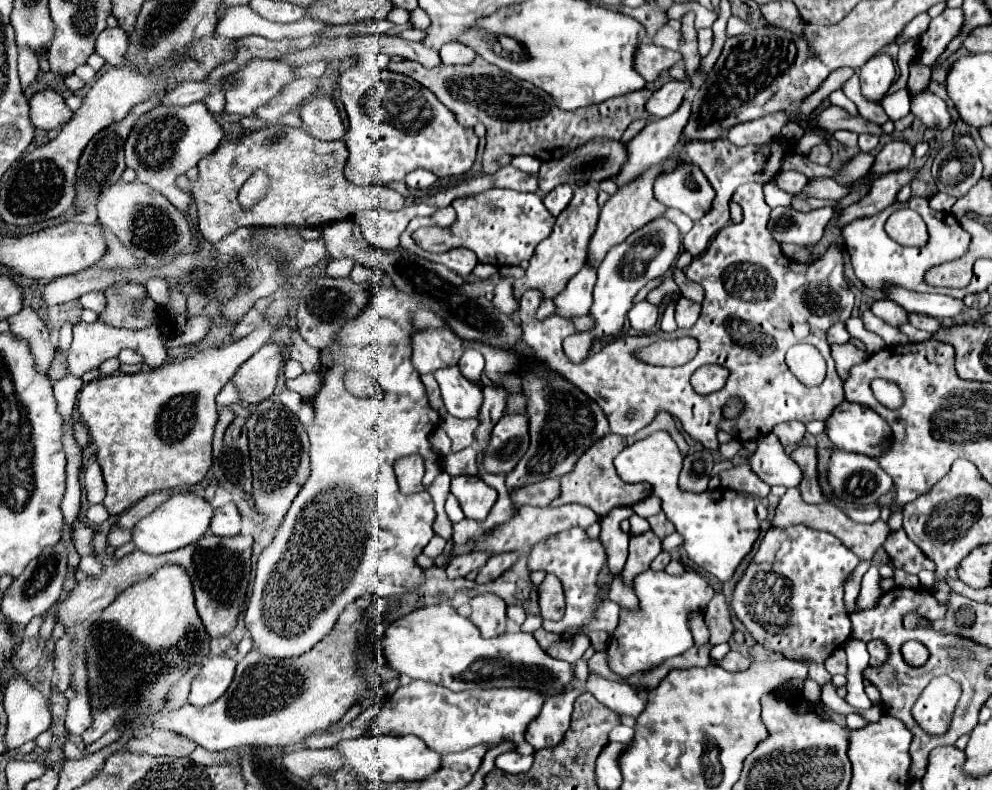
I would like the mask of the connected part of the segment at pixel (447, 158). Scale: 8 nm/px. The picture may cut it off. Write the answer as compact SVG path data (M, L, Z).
M350 67L340 75L340 99L346 107L350 131L346 133L346 147L350 157L344 165L344 177L354 185L388 185L392 181L404 181L404 177L414 169L428 169L440 179L460 177L468 173L476 161L478 135L472 127L458 123L456 115L442 105L432 91L422 87L418 81L392 73L388 69L368 73L364 69Z

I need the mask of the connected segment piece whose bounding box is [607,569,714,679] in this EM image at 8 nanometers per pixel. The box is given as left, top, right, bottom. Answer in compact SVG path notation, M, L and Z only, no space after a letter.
M650 569L634 579L634 591L640 599L640 605L636 611L620 613L620 625L612 633L610 645L607 647L610 669L622 679L634 673L648 673L666 659L688 651L694 641L686 625L686 613L690 609L704 609L714 597L714 589L710 587L710 583L694 571L686 571L680 577L672 577L666 571Z

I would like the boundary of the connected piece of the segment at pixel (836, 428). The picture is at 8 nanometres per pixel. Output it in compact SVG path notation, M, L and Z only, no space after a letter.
M842 401L826 419L826 435L832 445L842 451L876 457L890 439L890 427L876 411L858 403Z

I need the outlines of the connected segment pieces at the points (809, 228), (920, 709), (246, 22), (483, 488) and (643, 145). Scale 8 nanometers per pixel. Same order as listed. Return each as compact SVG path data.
M776 207L772 209L768 231L776 241L796 243L796 245L816 245L822 235L824 227L832 217L832 207L822 207L816 211L796 211L792 207Z
M936 677L928 683L916 705L912 707L912 717L920 729L928 735L944 735L948 723L952 721L954 707L960 699L960 683L948 677Z
M242 5L242 7L232 7L224 13L224 17L218 21L216 33L224 39L260 35L270 41L278 41L278 39L288 39L288 37L312 35L320 29L324 29L324 25L310 19L302 19L296 23L272 23L260 17L258 13L254 13L248 5Z
M470 475L452 477L450 493L458 499L464 515L468 519L478 519L478 521L486 519L488 511L492 509L494 501L496 501L496 495L498 495L478 475L472 475L472 477Z
M684 101L672 115L648 121L648 125L628 143L630 157L618 175L618 185L628 183L648 167L664 163L680 141L680 133L688 123L688 117L690 103Z

